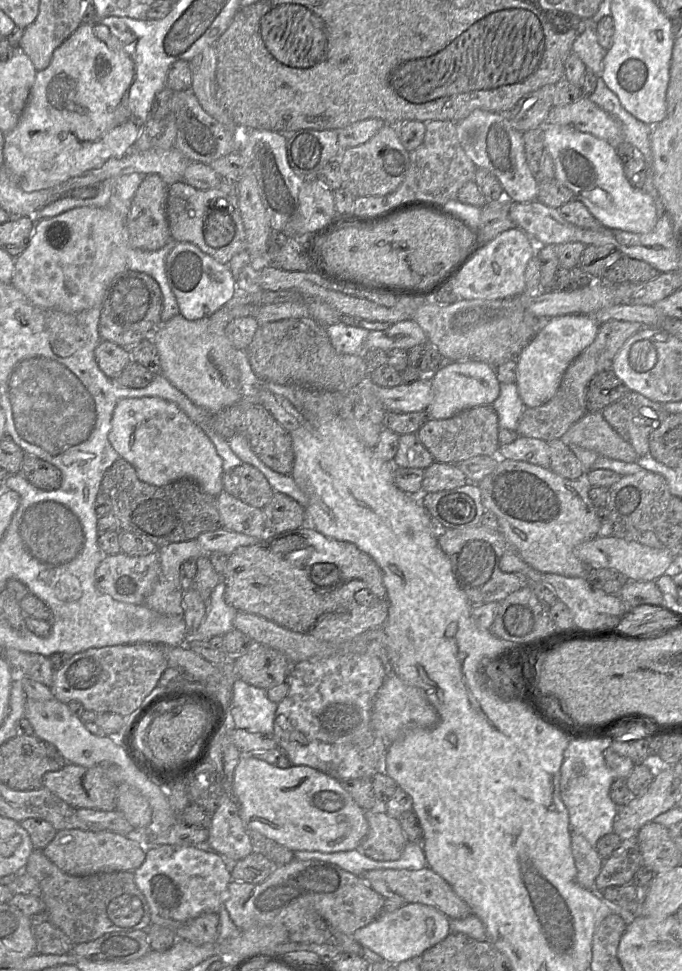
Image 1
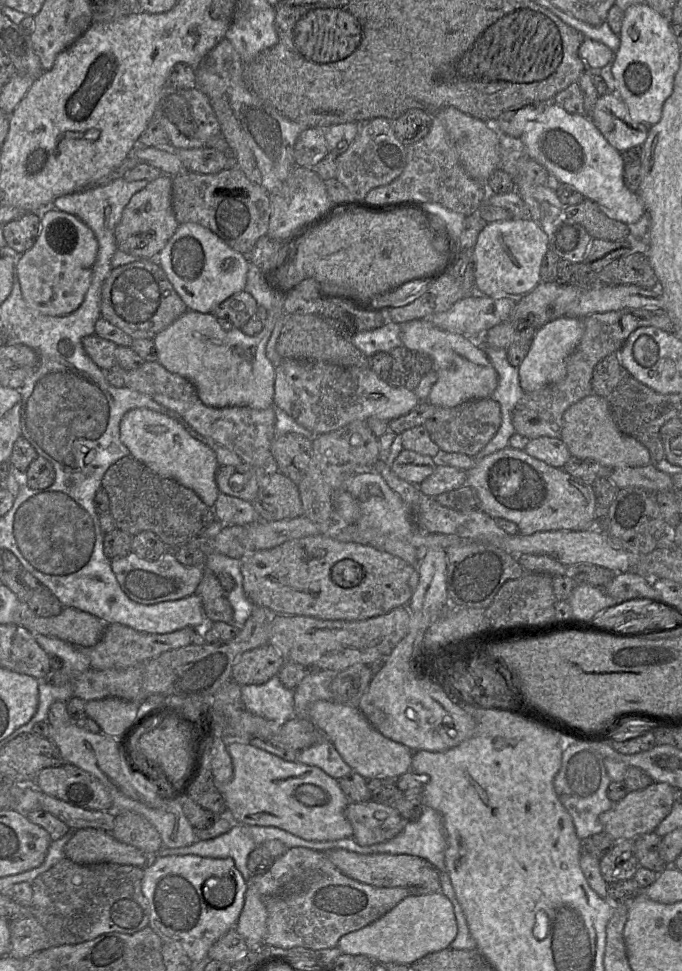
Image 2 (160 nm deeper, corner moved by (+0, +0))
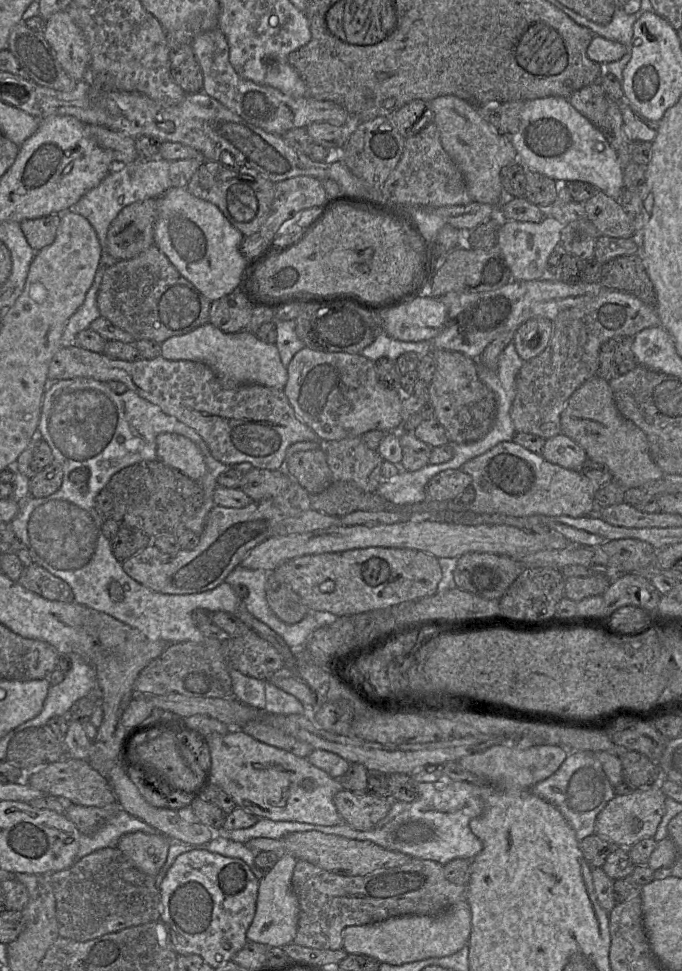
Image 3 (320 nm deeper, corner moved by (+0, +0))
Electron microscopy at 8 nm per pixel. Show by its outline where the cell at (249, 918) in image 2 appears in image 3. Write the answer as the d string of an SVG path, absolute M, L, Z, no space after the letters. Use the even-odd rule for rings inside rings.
M288 853L279 855L274 867L259 881L254 919L246 932L247 942L268 947L283 947L293 943L300 912L299 900L292 888L292 875L297 859Z

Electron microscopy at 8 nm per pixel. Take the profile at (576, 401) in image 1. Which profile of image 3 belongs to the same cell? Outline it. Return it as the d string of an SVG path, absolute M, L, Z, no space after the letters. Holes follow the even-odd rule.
M610 288L602 291L586 304L563 310L554 320L553 333L547 348L538 356L524 361L516 379L516 397L511 418L517 432L529 433L549 439L561 433L561 413L571 395L588 379L596 375L602 345L616 336L635 337L640 331L660 325L654 307L637 297Z

